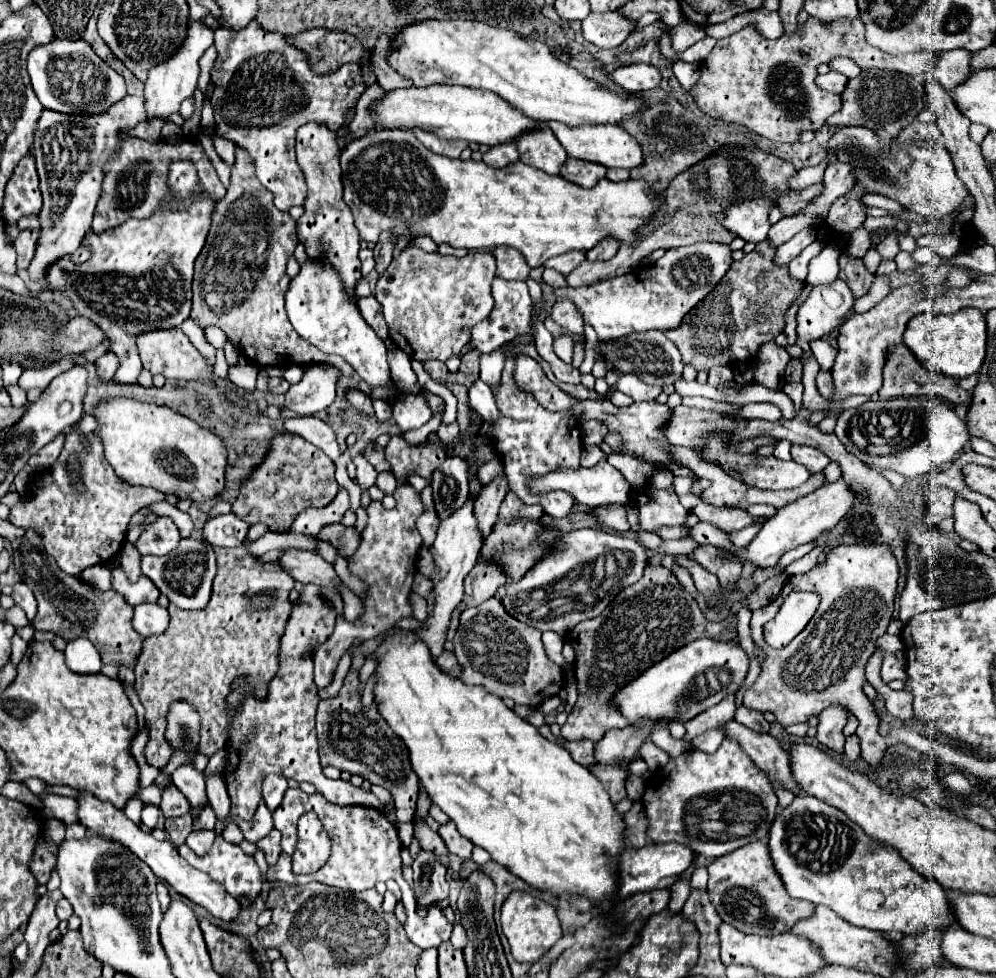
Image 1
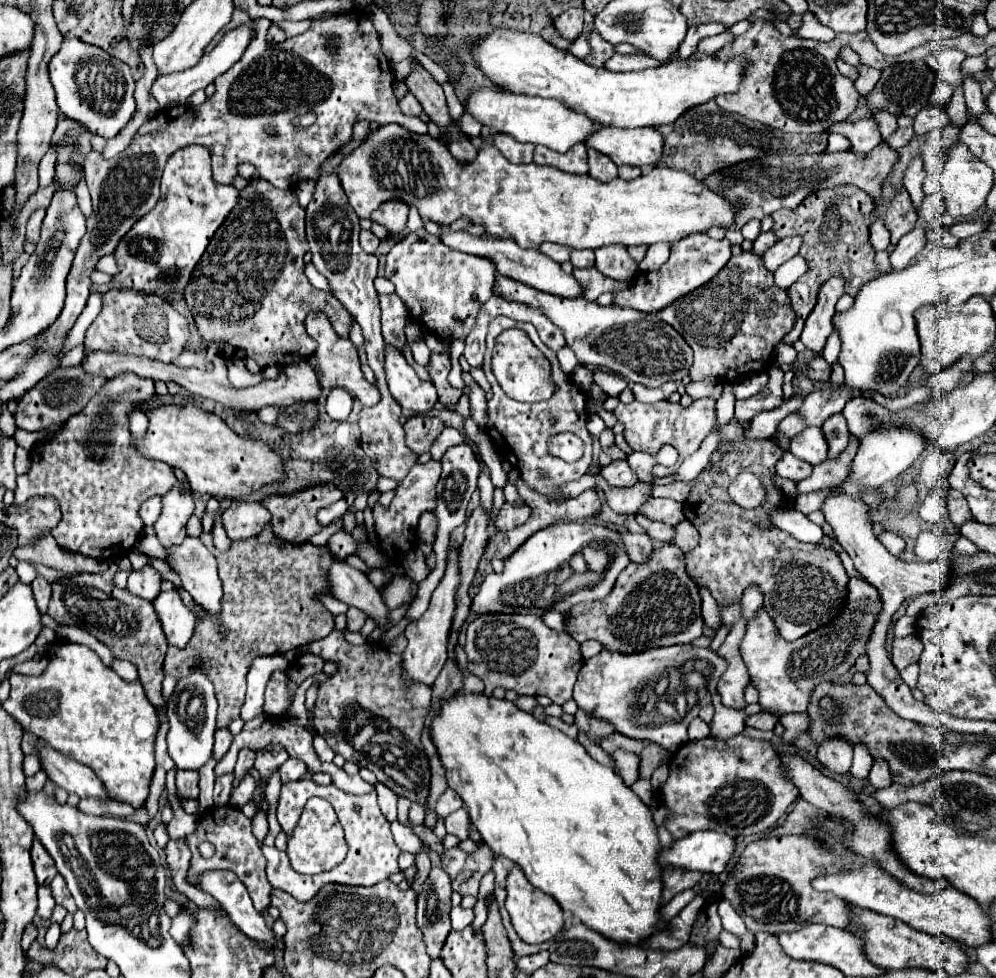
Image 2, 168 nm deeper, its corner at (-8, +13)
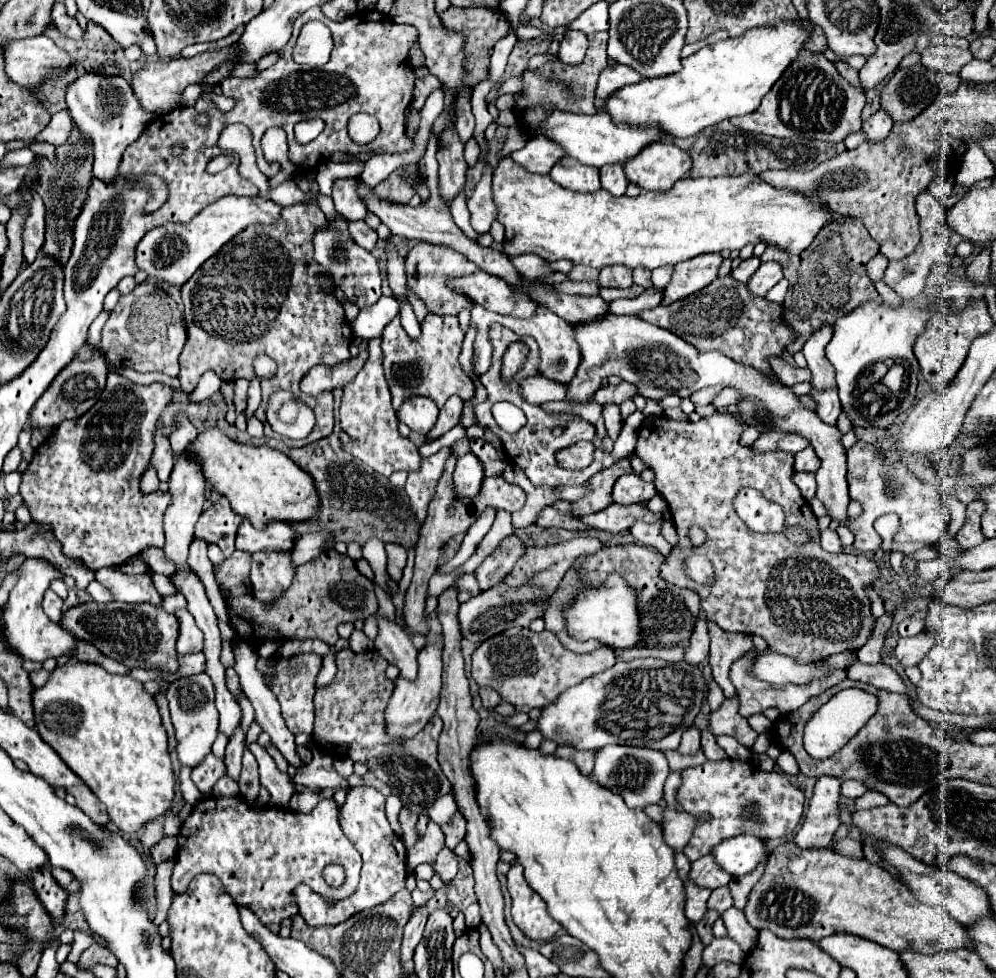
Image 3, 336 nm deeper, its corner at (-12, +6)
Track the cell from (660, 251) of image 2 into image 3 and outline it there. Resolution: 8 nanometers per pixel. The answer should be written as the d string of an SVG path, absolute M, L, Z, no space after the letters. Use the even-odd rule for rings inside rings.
M665 265L665 267L661 267L661 269L655 269L653 275L651 275L653 285L659 287L659 289L663 289L663 287L671 281L671 273L673 273L673 267L671 267L671 265Z

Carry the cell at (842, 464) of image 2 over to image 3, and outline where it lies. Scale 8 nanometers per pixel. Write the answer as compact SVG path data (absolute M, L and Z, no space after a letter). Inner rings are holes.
M855 443L847 451L847 481L849 495L853 501L859 501L863 511L856 518L848 520L844 525L855 535L853 547L857 551L877 551L879 549L879 533L873 523L877 517L885 513L895 513L901 521L897 535L893 537L899 543L913 541L925 545L937 545L943 539L943 533L949 525L949 509L941 503L937 489L931 483L921 481L915 473L907 469L907 465L893 463L889 465L883 455L869 443Z

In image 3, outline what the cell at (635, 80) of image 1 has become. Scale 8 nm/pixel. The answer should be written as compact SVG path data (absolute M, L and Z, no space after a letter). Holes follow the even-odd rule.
M613 65L613 67L603 69L599 75L597 89L595 89L595 107L603 109L603 105L615 91L619 91L625 85L639 83L639 81L641 77L637 77L637 73L633 73L633 69L629 69L627 65Z

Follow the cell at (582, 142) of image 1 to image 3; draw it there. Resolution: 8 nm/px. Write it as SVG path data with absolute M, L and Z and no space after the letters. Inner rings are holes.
M657 143L657 145L651 145L649 149L643 149L641 153L637 153L637 157L633 161L627 161L625 163L625 173L629 177L631 183L639 185L641 189L645 191L669 191L679 179L687 177L689 171L691 171L693 163L691 163L691 157L679 149L677 145L673 143Z

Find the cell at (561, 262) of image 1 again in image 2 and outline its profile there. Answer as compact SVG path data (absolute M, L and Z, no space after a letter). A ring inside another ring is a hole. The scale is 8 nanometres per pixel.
M545 242L545 246L539 248L543 254L547 254L549 258L553 258L555 262L563 264L565 260L569 260L573 248L571 246L565 246L565 244L553 244L553 242Z

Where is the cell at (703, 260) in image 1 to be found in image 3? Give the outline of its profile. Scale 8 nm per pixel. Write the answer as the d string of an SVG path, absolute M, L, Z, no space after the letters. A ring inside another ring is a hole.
M709 253L701 257L693 257L693 261L685 261L675 267L671 283L665 287L665 297L663 305L673 303L681 297L687 297L705 285L709 285L719 271L721 265L721 255L719 253Z

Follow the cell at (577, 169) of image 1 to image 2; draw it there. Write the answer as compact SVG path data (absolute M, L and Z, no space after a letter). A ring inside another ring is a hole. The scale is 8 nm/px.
M593 148L587 150L587 156L589 156L589 176L593 176L601 182L609 182L609 180L617 178L617 166L609 156L605 156Z

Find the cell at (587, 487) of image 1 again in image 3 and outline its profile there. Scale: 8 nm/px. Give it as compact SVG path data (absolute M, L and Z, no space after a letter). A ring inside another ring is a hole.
M637 473L621 475L613 487L613 501L619 505L631 505L631 503L643 503L649 501L657 493L653 483L647 483Z

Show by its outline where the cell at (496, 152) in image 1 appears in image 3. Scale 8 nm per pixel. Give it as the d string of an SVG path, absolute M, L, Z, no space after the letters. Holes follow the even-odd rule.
M533 137L527 141L527 145L515 153L511 153L513 161L517 161L521 167L533 171L533 173L549 173L549 169L567 157L565 149L557 145L551 139L545 137Z

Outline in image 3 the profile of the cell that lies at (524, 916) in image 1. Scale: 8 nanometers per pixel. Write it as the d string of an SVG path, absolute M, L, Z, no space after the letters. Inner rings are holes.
M513 863L507 873L507 887L513 899L511 915L515 925L531 939L543 939L549 941L561 925L553 921L547 915L545 903L539 899L539 895L527 885L523 877L523 867L519 863Z

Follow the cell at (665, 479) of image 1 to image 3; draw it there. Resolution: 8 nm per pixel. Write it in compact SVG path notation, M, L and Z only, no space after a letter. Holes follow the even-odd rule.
M825 529L821 533L821 547L829 553L841 553L843 551L843 545L839 541L839 535L833 531L833 529Z

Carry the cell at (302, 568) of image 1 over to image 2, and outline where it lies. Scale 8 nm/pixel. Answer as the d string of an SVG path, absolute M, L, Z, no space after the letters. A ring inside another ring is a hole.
M337 560L327 572L327 582L331 586L331 594L337 600L367 612L377 626L387 624L389 610L381 600L381 592L367 580L363 572L351 568L345 560Z

